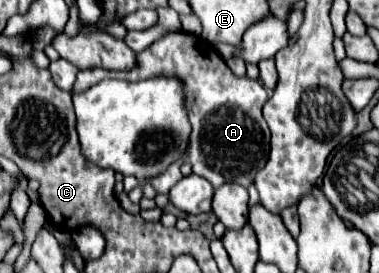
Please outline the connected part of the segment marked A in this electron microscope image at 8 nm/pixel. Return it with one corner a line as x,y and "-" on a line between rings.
185,31
169,33
163,41
157,41
139,53
135,69
127,73
111,73
107,69
87,69
87,73
79,71
71,93
83,93
103,79
143,81
153,77
177,77
185,87
185,109
191,121
187,157
193,173
207,177
213,187
221,187
225,183
249,187
257,171
261,171
269,159
271,131
261,115
267,91
259,81
237,77
217,49
201,37

